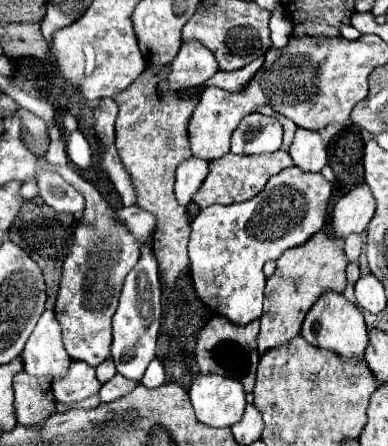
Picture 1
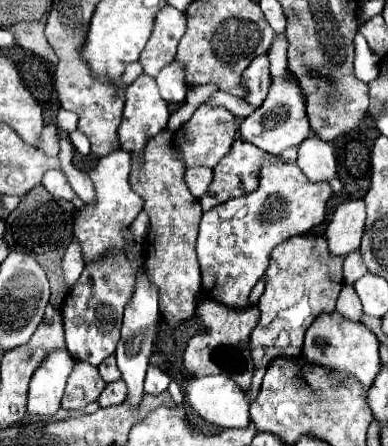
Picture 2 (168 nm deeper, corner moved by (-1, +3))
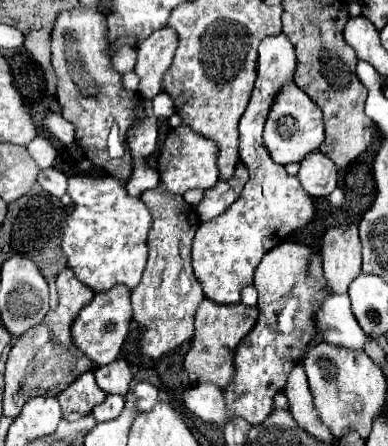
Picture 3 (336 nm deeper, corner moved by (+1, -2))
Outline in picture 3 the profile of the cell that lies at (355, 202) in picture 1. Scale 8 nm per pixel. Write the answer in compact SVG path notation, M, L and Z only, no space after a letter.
M351 224L329 230L323 238L321 256L329 290L333 294L345 294L349 284L361 274L361 242L357 226Z

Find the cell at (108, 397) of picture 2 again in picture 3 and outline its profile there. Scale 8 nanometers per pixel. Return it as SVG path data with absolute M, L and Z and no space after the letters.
M111 394L111 396L107 396L107 400L103 404L93 408L93 416L97 422L107 422L107 420L117 418L123 412L123 406L125 406L125 398Z

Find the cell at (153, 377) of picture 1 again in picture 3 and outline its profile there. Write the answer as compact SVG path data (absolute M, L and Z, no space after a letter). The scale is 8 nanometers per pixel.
M137 382L133 386L133 394L135 394L135 406L139 412L147 412L151 406L157 404L157 388L147 382Z

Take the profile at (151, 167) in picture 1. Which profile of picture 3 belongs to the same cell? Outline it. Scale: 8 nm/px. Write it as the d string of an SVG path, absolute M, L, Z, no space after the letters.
M161 186L145 190L141 200L153 216L153 228L149 232L147 268L139 286L133 288L131 294L133 320L141 328L141 352L153 360L159 360L193 338L193 316L199 302L205 298L191 268L191 240L199 228L199 218L195 206L187 204L183 196L177 198L165 194Z

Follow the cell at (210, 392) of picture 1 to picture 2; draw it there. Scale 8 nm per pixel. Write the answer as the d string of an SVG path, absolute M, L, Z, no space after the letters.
M207 375L191 379L185 387L187 403L205 421L223 429L249 425L249 399L227 375Z

